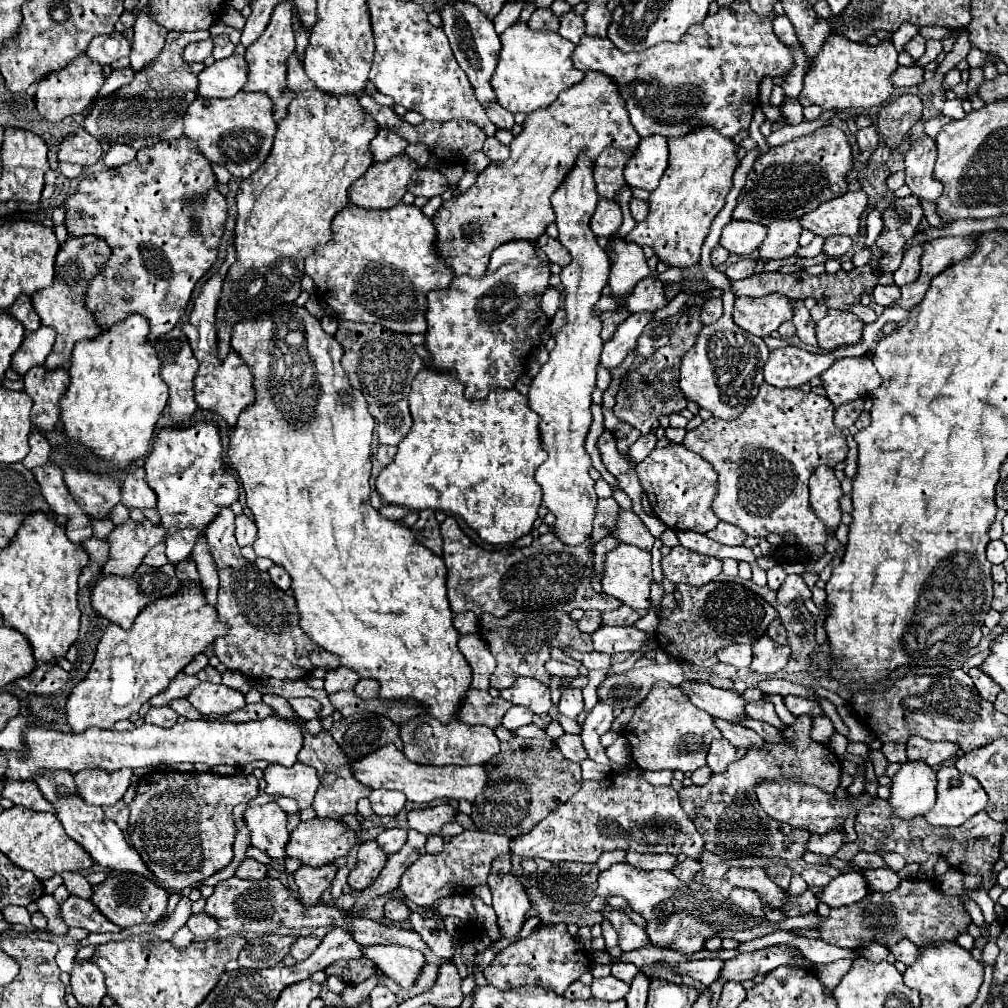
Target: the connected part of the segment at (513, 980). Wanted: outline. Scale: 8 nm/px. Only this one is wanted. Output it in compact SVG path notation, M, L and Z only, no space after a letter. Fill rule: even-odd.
M566 923L538 925L526 939L518 941L518 945L508 945L504 951L496 955L496 959L482 971L488 985L510 991L524 985L540 985L544 989L562 995L570 983L578 981L582 973L590 969L590 959L586 951L578 947L578 941L568 933Z

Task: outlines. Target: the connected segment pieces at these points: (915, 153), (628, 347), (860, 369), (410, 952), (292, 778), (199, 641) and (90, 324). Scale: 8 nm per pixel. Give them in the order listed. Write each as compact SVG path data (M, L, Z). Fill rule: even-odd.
M932 137L916 139L906 153L906 185L912 195L930 203L936 203L942 195L942 181L934 177L934 161L936 161L936 143Z
M632 313L626 321L622 321L616 327L614 335L604 343L600 365L608 371L618 367L628 357L628 353L636 349L636 339L640 337L644 325L650 319L652 319L652 313Z
M870 355L836 359L824 373L820 373L820 379L826 397L834 407L864 397L880 385L880 375L872 365Z
M376 945L362 947L362 953L376 963L376 967L396 981L402 989L410 989L424 969L424 955L414 949L398 947L398 945Z
M294 763L292 767L268 765L268 769L264 769L264 779L268 783L264 789L268 795L290 797L298 801L300 811L312 805L312 799L320 785L316 777L316 769L302 763Z
M184 585L182 593L150 603L134 621L132 629L108 625L88 675L72 689L66 703L68 725L74 733L88 727L112 729L120 719L128 719L154 695L166 691L170 681L202 653L216 637L226 635L228 627L218 621L214 607L206 605L200 587Z
M82 235L78 239L68 237L66 247L62 247L56 257L54 283L32 295L32 305L34 305L34 311L38 313L42 325L52 327L56 331L54 349L44 363L44 367L48 371L68 369L74 345L82 339L94 339L100 335L100 329L96 327L92 313L88 313L88 309L84 307L84 293L86 293L86 285L90 283L90 277L94 273L98 273L98 269L104 265L108 255L110 255L108 245L94 235Z

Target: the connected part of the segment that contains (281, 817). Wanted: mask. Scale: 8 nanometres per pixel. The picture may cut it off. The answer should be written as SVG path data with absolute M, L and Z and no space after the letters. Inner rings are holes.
M276 803L246 809L244 821L250 831L252 847L258 847L272 859L284 857L284 847L290 833L286 829L286 813Z

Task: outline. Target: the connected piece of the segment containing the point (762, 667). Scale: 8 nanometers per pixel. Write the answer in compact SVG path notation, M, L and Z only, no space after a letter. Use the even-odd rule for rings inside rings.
M766 635L760 637L754 645L752 645L754 657L752 657L752 665L750 669L754 673L760 675L774 675L780 669L784 669L784 665L788 663L790 657L790 647L788 645L780 645L772 639L768 639Z

